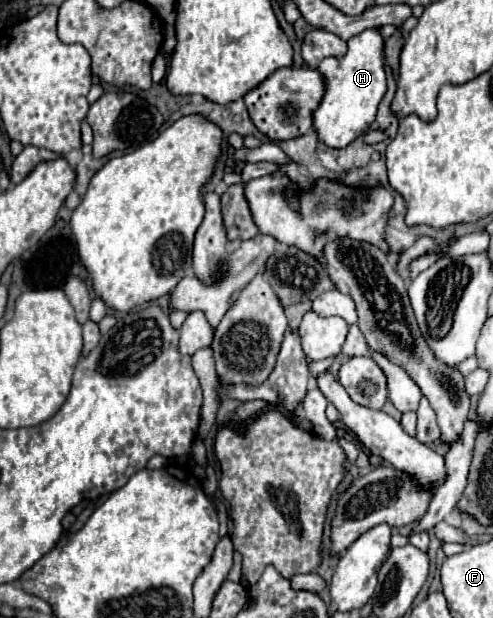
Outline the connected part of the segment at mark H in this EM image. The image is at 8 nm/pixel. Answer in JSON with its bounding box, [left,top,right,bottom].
[312,29,386,149]

